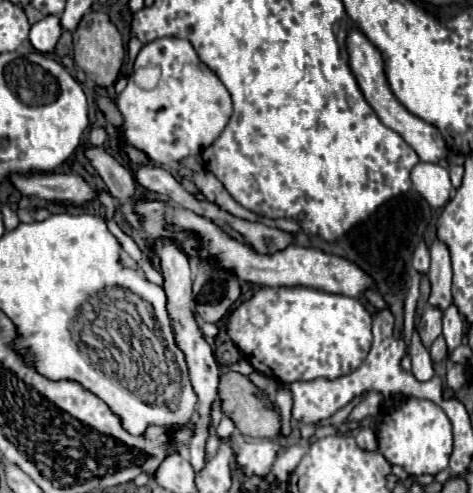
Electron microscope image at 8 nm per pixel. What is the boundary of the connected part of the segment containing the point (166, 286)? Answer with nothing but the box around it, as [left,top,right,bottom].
[159,240,219,470]

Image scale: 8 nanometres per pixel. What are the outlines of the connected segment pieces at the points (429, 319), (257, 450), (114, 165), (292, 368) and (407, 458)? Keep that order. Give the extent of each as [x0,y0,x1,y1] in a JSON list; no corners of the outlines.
[[417,306,441,348],[233,432,279,476],[85,146,139,228],[227,288,371,382],[379,398,453,474]]

